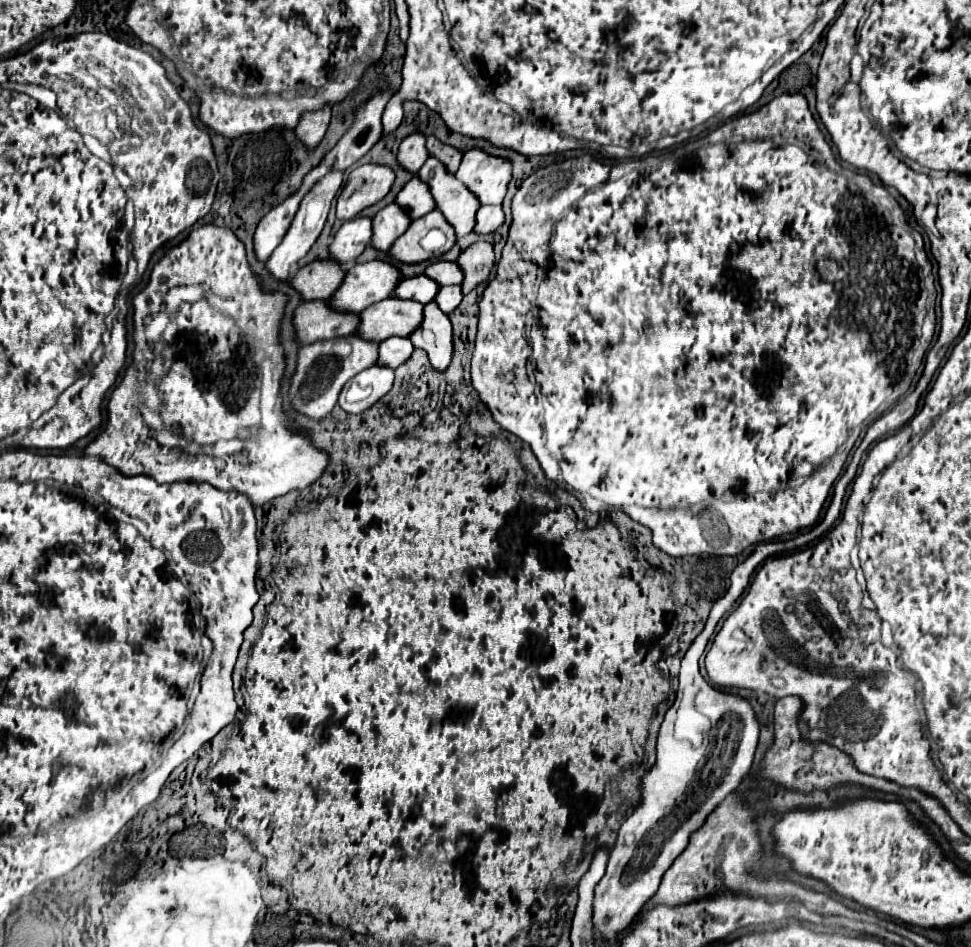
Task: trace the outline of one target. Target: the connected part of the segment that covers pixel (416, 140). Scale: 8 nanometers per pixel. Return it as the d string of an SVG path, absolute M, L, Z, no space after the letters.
M415 131L409 137L405 137L403 143L399 145L397 159L405 171L417 173L421 169L421 165L427 161L429 151L425 151L425 139L427 137L421 131Z

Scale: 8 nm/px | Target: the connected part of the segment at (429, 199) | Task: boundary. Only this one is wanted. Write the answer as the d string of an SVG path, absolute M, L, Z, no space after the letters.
M417 175L411 181L407 181L407 185L399 191L395 203L401 203L401 207L405 211L409 211L411 219L423 217L431 209L435 209L433 195L429 195L429 187L425 187L425 183L421 183L421 179L417 179Z

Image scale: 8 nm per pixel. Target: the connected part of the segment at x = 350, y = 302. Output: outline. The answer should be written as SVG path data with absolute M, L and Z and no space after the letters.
M381 259L349 265L341 287L331 297L331 307L361 313L365 307L389 299L401 279L401 271Z

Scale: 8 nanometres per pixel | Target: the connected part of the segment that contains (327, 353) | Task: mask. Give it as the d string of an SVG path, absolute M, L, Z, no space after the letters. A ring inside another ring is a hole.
M357 333L351 337L341 337L341 339L325 339L321 343L311 343L301 347L299 359L297 359L297 371L291 379L291 389L289 389L289 401L293 411L299 411L303 415L309 415L313 419L323 419L325 415L331 413L331 409L337 405L339 391L343 385L373 365L377 361L377 347L379 343L367 341L359 337ZM335 341L347 341L349 343L349 353L347 355L337 355L335 351Z

